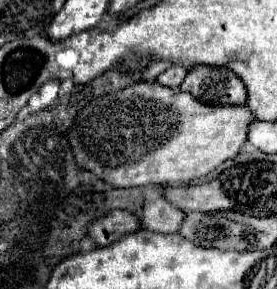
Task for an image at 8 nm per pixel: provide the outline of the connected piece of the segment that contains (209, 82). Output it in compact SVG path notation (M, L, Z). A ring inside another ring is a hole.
M198 65L188 71L182 91L198 95L204 103L246 103L248 91L240 77L228 67Z

